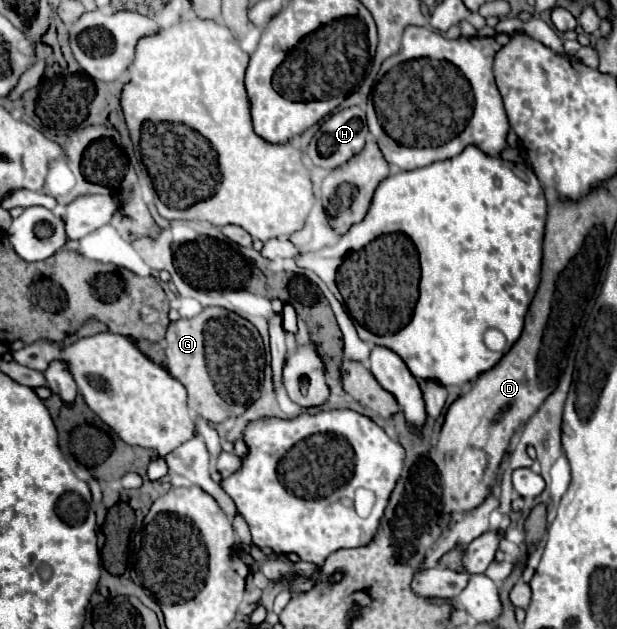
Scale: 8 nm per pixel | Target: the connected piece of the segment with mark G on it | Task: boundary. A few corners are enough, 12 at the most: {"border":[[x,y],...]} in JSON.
{"border":[[239,314],[173,322],[169,372],[219,424],[259,396],[265,348]]}

